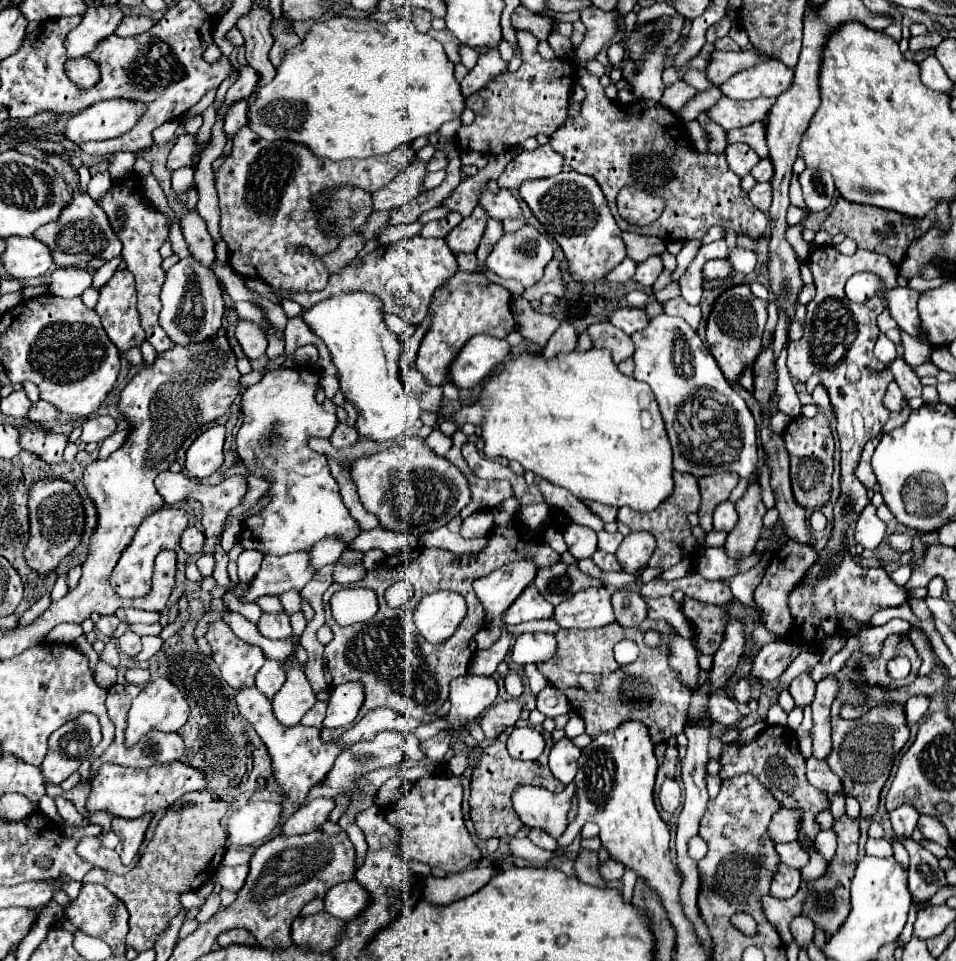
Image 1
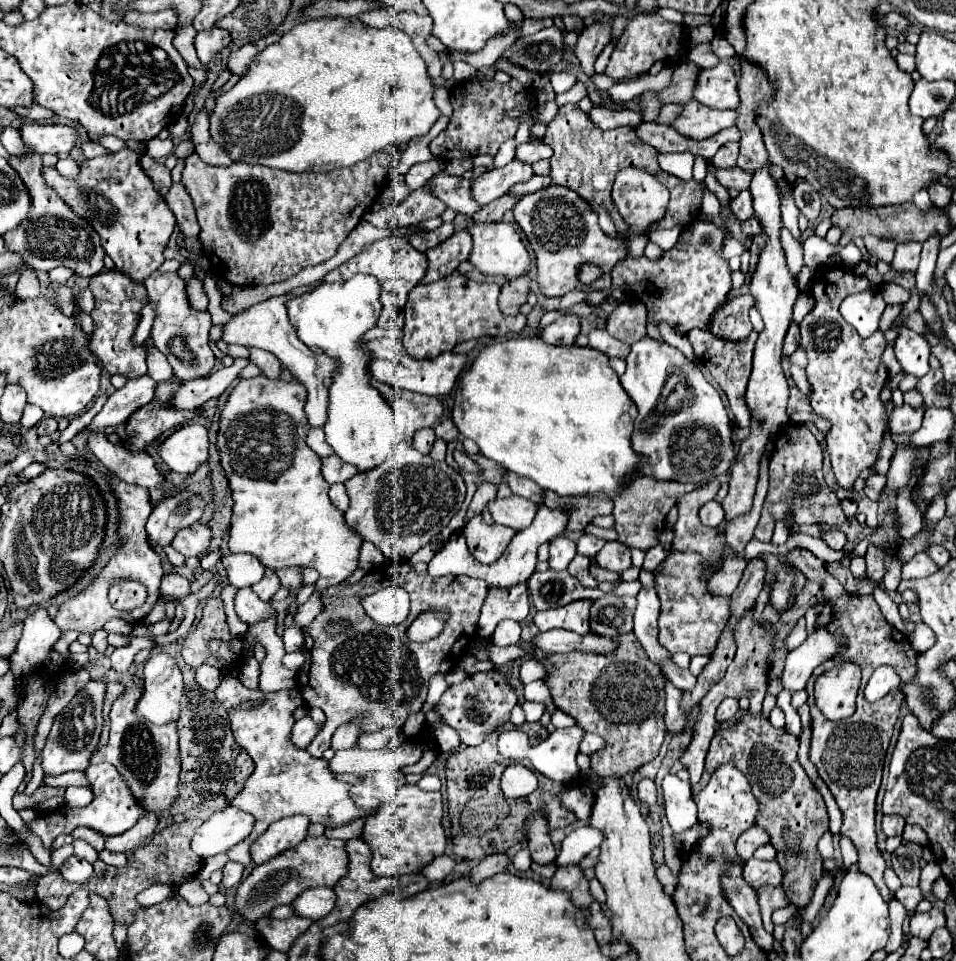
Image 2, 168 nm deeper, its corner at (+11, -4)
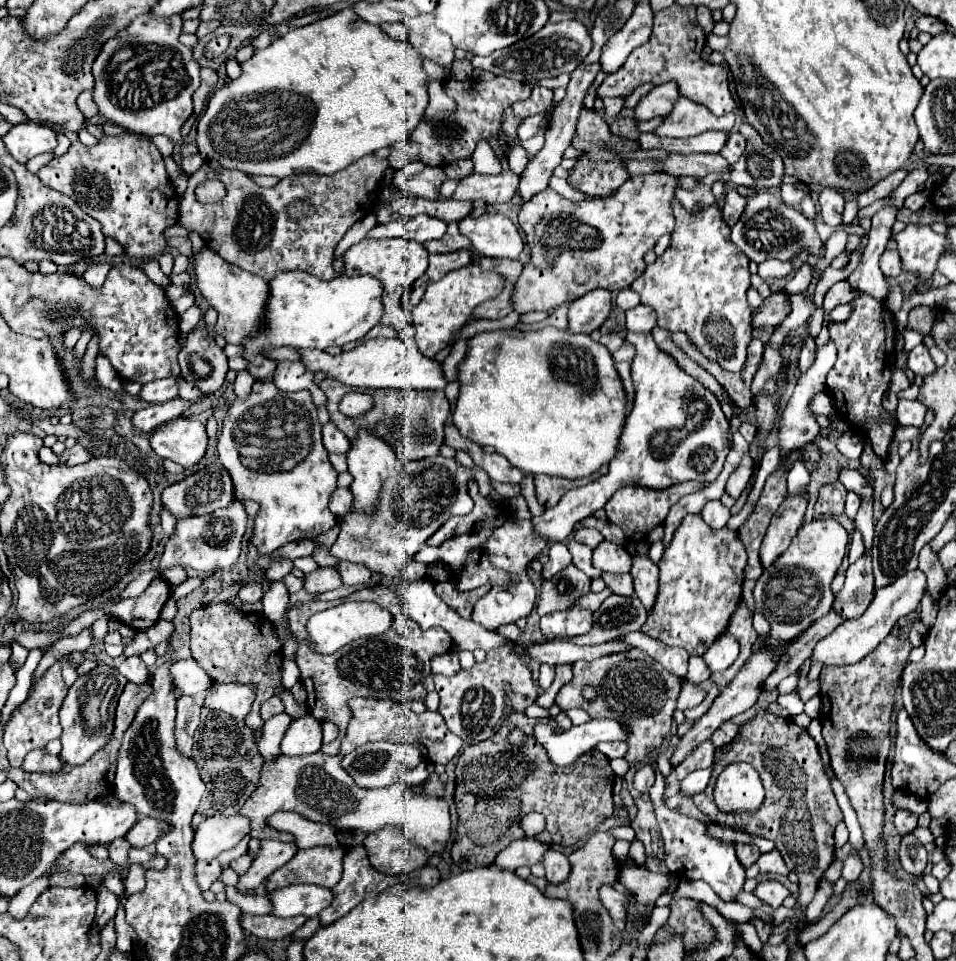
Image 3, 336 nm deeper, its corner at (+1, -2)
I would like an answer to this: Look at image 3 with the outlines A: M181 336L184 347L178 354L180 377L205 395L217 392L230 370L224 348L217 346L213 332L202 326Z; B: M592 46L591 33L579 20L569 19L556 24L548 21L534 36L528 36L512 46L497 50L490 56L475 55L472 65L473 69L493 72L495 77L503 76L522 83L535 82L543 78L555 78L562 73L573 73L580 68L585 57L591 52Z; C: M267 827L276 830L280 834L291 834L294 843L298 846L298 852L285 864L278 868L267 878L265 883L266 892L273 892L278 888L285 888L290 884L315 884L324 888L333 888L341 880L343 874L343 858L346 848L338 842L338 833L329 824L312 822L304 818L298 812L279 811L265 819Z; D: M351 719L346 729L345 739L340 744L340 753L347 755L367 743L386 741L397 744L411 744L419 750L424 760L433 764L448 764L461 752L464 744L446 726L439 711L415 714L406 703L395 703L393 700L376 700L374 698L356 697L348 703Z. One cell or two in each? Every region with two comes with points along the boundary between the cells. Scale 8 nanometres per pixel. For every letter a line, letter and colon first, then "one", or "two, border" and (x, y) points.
A: one
B: one
C: two, border (339, 845), (317, 845), (298, 849)
D: one

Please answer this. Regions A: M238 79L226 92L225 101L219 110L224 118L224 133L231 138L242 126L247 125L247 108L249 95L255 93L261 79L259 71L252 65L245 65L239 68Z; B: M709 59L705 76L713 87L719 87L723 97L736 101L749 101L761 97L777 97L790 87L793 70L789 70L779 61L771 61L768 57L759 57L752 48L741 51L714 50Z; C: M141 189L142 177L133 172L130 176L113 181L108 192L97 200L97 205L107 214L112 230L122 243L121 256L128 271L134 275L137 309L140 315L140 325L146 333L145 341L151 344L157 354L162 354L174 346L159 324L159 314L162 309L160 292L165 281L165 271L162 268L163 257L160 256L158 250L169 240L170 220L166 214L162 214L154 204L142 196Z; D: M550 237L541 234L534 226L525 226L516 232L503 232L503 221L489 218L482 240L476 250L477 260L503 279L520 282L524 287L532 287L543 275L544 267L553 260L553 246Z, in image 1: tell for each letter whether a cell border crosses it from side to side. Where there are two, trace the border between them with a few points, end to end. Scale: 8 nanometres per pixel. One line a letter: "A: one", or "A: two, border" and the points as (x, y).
A: two, border (246, 99), (240, 98), (234, 101), (225, 111), (224, 117)
B: two, border (768, 60), (758, 61), (740, 71), (736, 71), (718, 86)
C: one
D: two, border (504, 233), (491, 247), (485, 257), (484, 265)

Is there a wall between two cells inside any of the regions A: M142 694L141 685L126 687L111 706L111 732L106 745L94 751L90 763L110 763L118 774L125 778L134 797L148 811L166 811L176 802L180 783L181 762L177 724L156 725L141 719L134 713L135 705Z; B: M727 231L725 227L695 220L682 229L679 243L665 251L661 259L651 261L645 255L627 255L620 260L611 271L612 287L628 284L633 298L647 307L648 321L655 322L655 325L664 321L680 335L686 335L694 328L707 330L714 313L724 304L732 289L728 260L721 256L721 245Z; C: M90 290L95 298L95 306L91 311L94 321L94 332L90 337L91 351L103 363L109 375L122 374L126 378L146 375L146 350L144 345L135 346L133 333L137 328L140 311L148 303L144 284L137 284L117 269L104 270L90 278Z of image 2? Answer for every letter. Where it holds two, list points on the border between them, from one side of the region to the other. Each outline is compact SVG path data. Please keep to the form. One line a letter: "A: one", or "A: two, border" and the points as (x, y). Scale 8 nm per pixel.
A: one
B: one
C: one

